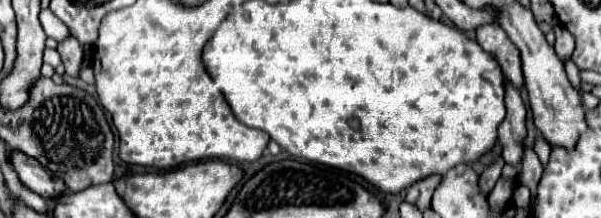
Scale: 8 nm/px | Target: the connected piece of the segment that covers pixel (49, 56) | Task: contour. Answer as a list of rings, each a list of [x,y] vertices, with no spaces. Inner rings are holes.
[[[45,48],[43,62],[45,62],[45,64],[51,64],[59,76],[63,76],[63,74],[65,74],[65,70],[63,70],[63,64],[61,64],[61,58],[59,58],[57,50],[53,50],[53,48]]]

